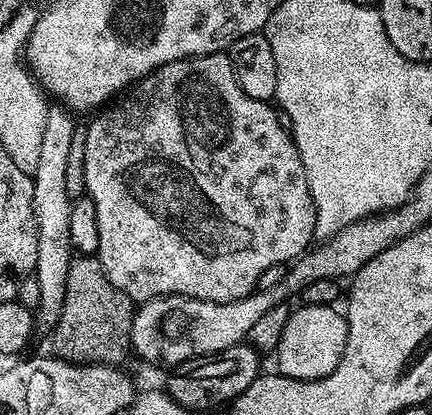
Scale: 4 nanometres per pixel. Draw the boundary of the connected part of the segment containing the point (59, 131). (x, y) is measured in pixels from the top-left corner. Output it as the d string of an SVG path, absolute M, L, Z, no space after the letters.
M50 104L47 123L43 127L43 140L39 150L39 163L31 175L33 178L33 214L37 228L39 251L35 251L35 276L39 283L39 303L35 310L38 326L56 326L63 311L63 299L67 295L67 271L74 259L69 233L72 200L67 195L67 158L71 151L71 138L79 127L73 122L74 114L64 104Z

